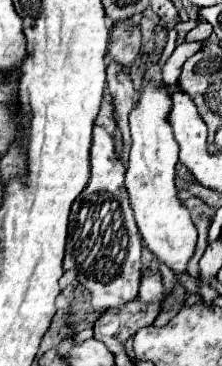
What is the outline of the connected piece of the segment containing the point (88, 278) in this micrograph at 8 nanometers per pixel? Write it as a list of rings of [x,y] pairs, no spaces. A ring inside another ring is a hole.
[[[95,127],[91,147],[91,181],[71,207],[63,267],[77,271],[77,279],[85,279],[85,287],[91,291],[91,303],[99,311],[121,307],[127,301],[133,301],[141,281],[143,243],[137,233],[127,189],[123,185],[125,169],[127,167],[115,153],[111,135],[103,127]],[[99,279],[111,281],[103,283]]]

